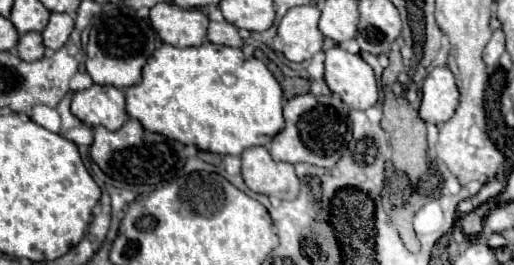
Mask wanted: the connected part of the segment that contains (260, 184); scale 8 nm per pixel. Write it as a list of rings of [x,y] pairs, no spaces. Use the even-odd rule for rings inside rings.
[[[263,146],[247,148],[241,158],[243,158],[243,180],[245,180],[245,184],[253,192],[267,194],[267,196],[279,194],[281,200],[293,200],[293,198],[297,198],[301,184],[299,184],[299,178],[295,176],[295,168],[291,164],[287,164],[287,162],[275,162],[271,158],[271,154],[267,152],[267,148],[263,148]]]

